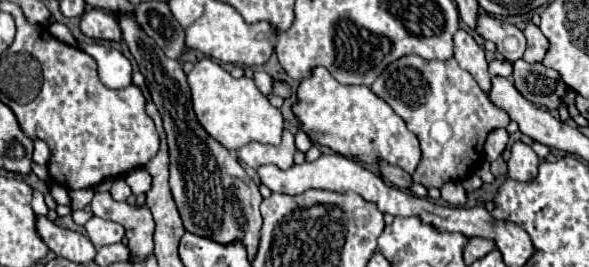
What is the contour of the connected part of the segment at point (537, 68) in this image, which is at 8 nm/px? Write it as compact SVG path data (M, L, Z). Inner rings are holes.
M523 58L513 62L511 82L519 94L535 106L543 106L547 110L559 110L561 106L567 108L565 94L569 92L569 86L561 82L557 70L547 68L541 62L529 64Z

